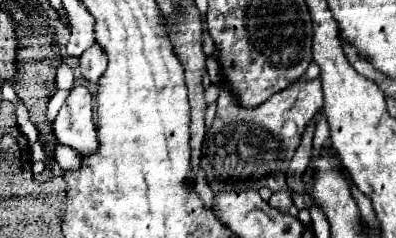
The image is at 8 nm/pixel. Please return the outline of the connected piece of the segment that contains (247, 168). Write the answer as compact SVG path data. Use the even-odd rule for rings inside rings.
M321 78L295 82L289 88L273 94L267 102L263 102L257 108L235 106L229 100L227 88L221 88L221 94L219 94L219 100L217 100L217 116L215 116L215 122L213 122L209 134L203 140L203 154L201 154L201 168L207 172L207 180L209 180L213 194L233 192L233 190L259 190L263 186L267 186L271 192L289 190L287 182L285 182L289 162L291 162L291 158L293 158L293 154L295 154L295 150L301 142L301 134L303 134L305 126L311 122L311 118L317 114L317 110L321 110L321 106L323 106ZM285 124L295 124L293 138L289 138L285 134L285 130L283 130Z

